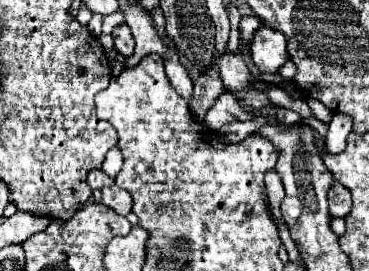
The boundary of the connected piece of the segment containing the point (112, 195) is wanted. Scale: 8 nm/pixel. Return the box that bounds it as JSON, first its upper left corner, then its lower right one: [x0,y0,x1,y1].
[102,184,132,216]

